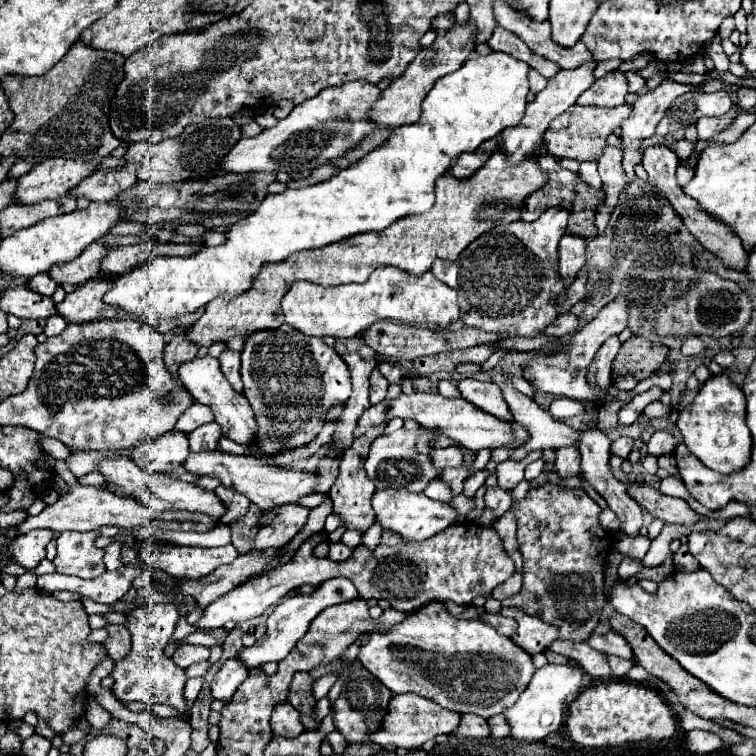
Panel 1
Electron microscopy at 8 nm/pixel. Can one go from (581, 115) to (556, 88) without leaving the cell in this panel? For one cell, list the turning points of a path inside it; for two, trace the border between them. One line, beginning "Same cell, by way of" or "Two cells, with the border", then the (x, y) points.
Two cells, with the border (543, 146), (544, 134), (550, 127), (552, 120), (577, 103)

